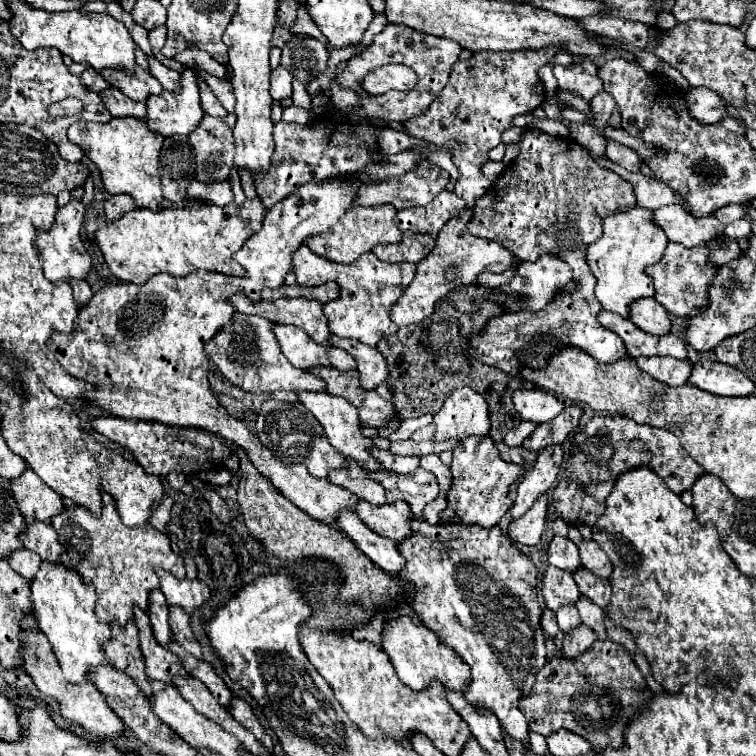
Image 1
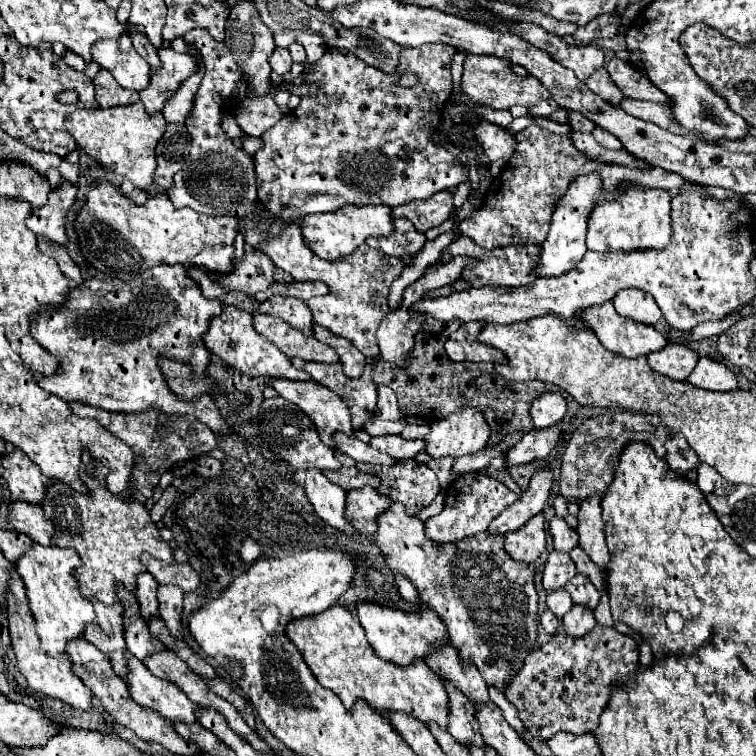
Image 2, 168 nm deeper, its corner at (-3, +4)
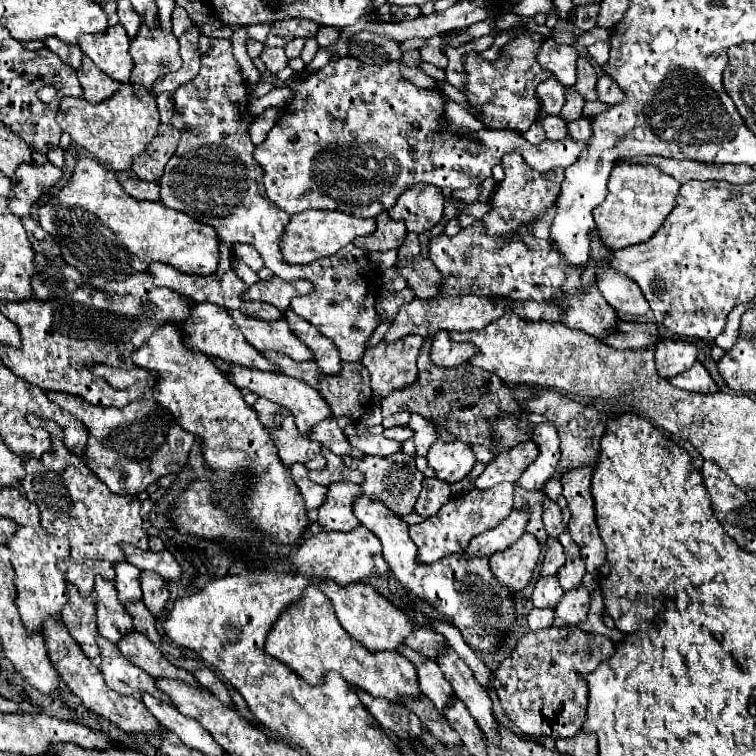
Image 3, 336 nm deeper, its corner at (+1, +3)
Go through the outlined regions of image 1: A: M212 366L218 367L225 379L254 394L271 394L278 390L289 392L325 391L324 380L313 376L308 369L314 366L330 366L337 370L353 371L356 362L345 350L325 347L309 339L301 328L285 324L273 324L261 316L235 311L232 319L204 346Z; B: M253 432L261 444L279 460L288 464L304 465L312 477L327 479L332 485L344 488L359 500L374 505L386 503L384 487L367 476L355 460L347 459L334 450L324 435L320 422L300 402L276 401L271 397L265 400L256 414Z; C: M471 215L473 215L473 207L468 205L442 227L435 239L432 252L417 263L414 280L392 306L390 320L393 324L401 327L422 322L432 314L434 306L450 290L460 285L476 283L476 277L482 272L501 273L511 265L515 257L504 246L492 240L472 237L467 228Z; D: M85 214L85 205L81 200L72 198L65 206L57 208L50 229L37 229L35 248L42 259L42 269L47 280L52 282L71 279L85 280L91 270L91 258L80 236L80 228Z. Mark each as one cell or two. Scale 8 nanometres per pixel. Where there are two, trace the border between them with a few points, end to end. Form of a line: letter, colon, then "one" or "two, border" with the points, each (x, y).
A: two, border (273, 324), (271, 332), (275, 337), (279, 350), (296, 367), (307, 371)
B: two, border (347, 459), (344, 467), (332, 469), (327, 474), (327, 478)
C: one
D: one

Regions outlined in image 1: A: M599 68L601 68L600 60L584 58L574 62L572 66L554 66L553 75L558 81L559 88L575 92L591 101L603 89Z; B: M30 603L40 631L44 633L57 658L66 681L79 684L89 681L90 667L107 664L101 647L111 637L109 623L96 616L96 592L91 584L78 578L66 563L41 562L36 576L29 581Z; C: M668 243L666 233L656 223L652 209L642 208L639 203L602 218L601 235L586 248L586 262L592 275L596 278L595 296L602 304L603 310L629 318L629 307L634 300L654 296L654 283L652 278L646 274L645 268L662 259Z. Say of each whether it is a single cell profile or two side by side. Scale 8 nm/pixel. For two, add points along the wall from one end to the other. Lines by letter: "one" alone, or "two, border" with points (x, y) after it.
A: one
B: one
C: one

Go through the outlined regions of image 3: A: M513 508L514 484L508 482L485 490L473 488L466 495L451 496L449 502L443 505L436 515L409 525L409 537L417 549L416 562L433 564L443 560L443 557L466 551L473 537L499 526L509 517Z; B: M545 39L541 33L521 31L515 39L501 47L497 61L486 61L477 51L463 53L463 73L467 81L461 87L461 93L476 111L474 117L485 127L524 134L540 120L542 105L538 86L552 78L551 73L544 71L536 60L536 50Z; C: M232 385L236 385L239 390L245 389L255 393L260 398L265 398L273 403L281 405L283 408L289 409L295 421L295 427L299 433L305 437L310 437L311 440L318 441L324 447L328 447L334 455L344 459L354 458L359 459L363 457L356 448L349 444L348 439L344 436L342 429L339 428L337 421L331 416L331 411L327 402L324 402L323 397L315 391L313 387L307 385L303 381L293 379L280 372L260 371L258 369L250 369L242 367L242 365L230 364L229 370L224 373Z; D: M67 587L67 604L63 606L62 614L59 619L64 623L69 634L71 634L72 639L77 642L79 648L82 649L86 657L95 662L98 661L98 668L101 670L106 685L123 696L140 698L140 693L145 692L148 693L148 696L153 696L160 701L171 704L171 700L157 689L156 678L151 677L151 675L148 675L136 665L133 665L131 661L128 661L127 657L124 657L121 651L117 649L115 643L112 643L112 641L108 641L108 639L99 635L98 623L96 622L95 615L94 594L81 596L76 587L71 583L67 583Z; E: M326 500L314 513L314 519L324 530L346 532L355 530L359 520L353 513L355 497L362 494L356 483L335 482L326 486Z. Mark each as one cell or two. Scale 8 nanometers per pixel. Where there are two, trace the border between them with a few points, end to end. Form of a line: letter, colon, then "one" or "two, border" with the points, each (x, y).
A: one
B: one
C: two, border (330, 416), (326, 416), (317, 423), (309, 431), (309, 436)
D: two, border (99, 635), (96, 638), (96, 644), (99, 649), (98, 661)
E: one

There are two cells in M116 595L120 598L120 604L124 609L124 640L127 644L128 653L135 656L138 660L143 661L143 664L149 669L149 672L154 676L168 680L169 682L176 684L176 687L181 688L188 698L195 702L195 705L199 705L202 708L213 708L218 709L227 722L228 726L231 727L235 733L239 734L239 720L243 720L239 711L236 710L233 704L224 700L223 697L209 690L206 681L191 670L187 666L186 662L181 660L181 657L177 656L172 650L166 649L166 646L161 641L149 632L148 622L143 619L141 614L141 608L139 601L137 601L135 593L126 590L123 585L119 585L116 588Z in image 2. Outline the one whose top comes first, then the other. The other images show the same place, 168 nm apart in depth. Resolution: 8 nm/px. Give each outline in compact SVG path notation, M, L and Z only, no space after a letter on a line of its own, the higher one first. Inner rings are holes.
M119 585L116 595L124 609L124 640L128 653L142 661L152 656L152 653L164 652L166 646L149 632L148 622L143 619L135 593Z
M164 649L164 652L152 653L152 656L142 661L151 674L176 684L195 705L218 709L228 726L239 734L239 720L243 720L239 711L218 693L209 690L206 681L195 674L175 652Z

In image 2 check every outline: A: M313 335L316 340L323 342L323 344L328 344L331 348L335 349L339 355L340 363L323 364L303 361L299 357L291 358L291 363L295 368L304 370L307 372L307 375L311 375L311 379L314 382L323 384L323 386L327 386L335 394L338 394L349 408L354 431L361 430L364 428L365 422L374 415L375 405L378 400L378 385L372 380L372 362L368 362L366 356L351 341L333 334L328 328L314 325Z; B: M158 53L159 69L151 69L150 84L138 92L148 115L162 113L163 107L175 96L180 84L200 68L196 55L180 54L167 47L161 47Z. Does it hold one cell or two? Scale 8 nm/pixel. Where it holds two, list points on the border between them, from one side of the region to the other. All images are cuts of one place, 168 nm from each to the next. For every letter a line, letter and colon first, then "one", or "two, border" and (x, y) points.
A: two, border (367, 361), (363, 367), (362, 374), (356, 378), (346, 375), (340, 363)
B: one

